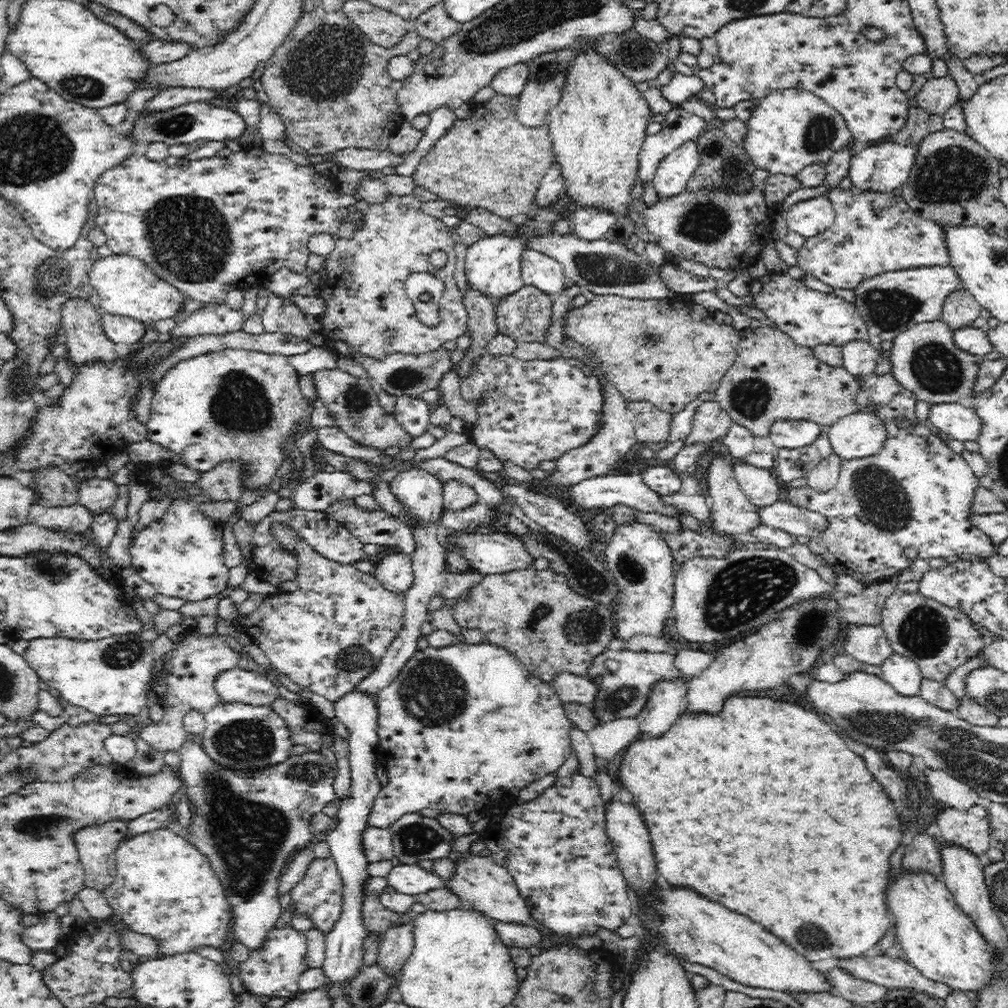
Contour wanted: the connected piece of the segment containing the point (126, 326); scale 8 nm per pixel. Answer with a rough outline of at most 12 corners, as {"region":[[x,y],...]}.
{"region":[[118,314],[101,316],[112,343],[136,343],[147,324]]}

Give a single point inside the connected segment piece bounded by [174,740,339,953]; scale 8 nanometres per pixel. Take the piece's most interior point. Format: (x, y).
(248, 827)

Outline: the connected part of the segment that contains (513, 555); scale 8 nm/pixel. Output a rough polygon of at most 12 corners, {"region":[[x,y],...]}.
{"region":[[510,534],[462,537],[482,574],[529,569],[536,562]]}

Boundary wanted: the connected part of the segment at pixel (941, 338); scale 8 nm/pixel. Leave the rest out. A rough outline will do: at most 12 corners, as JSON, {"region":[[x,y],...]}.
{"region":[[921,323],[891,341],[900,386],[928,403],[970,396],[983,357],[953,328]]}

